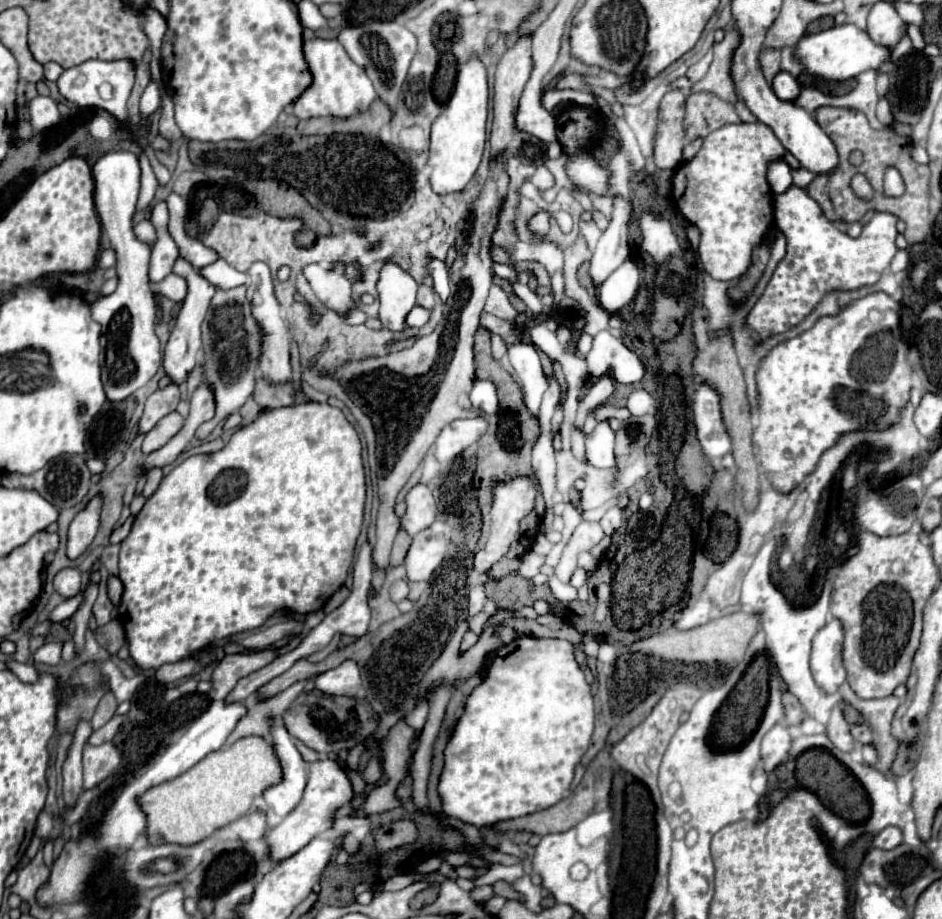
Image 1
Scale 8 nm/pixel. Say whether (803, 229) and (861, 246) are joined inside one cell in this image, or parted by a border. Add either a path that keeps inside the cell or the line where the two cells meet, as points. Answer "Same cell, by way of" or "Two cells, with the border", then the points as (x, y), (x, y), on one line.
Same cell, by way of (825, 251)

